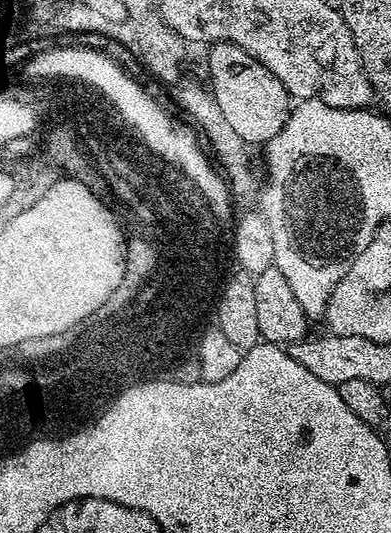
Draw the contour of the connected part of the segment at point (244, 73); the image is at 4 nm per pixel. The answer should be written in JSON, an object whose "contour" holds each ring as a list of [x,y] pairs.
{"contour":[[[218,42],[208,54],[208,74],[212,77],[210,93],[218,100],[226,121],[234,127],[234,132],[249,144],[266,144],[286,124],[290,113],[290,95],[287,88],[263,66],[254,56],[229,42]]]}

